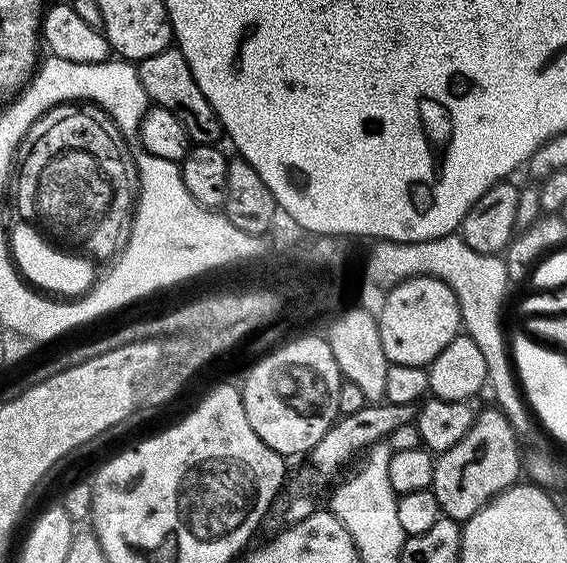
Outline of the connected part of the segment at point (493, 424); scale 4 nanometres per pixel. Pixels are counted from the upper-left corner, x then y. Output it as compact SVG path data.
M479 410L472 429L468 429L468 433L464 433L464 437L456 441L452 449L441 452L435 458L432 490L442 515L459 521L471 519L497 495L515 486L524 471L524 455L518 452L518 442L518 432L512 429L502 411Z

